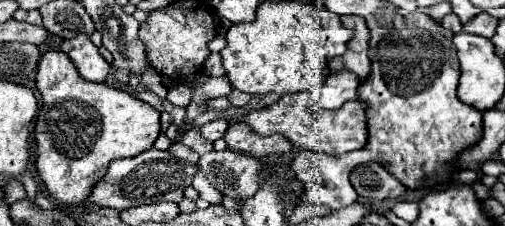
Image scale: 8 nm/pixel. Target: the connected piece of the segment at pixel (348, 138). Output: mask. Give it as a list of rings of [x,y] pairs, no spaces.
[[[309,92],[303,94],[287,94],[279,102],[249,112],[243,122],[249,124],[259,136],[281,134],[285,136],[295,148],[307,148],[327,156],[341,156],[345,152],[363,150],[367,144],[367,118],[361,100],[347,102],[339,110],[325,110],[311,100]]]

